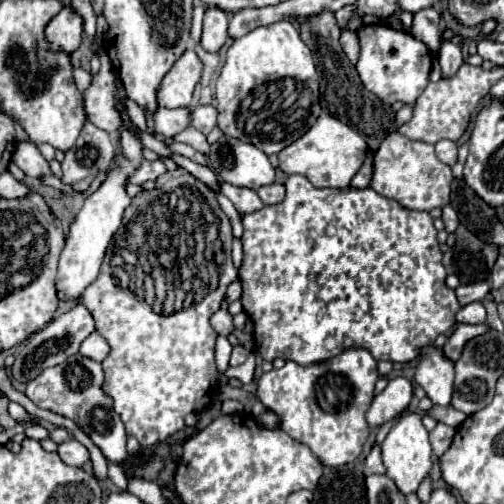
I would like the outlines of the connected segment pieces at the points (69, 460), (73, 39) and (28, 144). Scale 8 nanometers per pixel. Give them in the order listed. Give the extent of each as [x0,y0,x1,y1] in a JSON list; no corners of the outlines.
[[57,440,89,466],[47,8,83,52],[11,140,51,176]]

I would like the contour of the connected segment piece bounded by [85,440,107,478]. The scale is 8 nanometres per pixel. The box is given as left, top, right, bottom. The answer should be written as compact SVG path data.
M85 440L85 444L87 444L87 448L89 448L89 452L91 452L91 462L93 462L93 470L95 470L95 476L97 478L107 478L107 460L105 460L105 456L101 454L101 450L91 442L87 442Z

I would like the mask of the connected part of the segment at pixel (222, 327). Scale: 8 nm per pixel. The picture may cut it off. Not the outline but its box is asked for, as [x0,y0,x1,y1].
[211,308,233,336]

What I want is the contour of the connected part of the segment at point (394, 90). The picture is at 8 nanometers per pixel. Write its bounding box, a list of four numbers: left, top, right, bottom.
[357,24,431,106]

